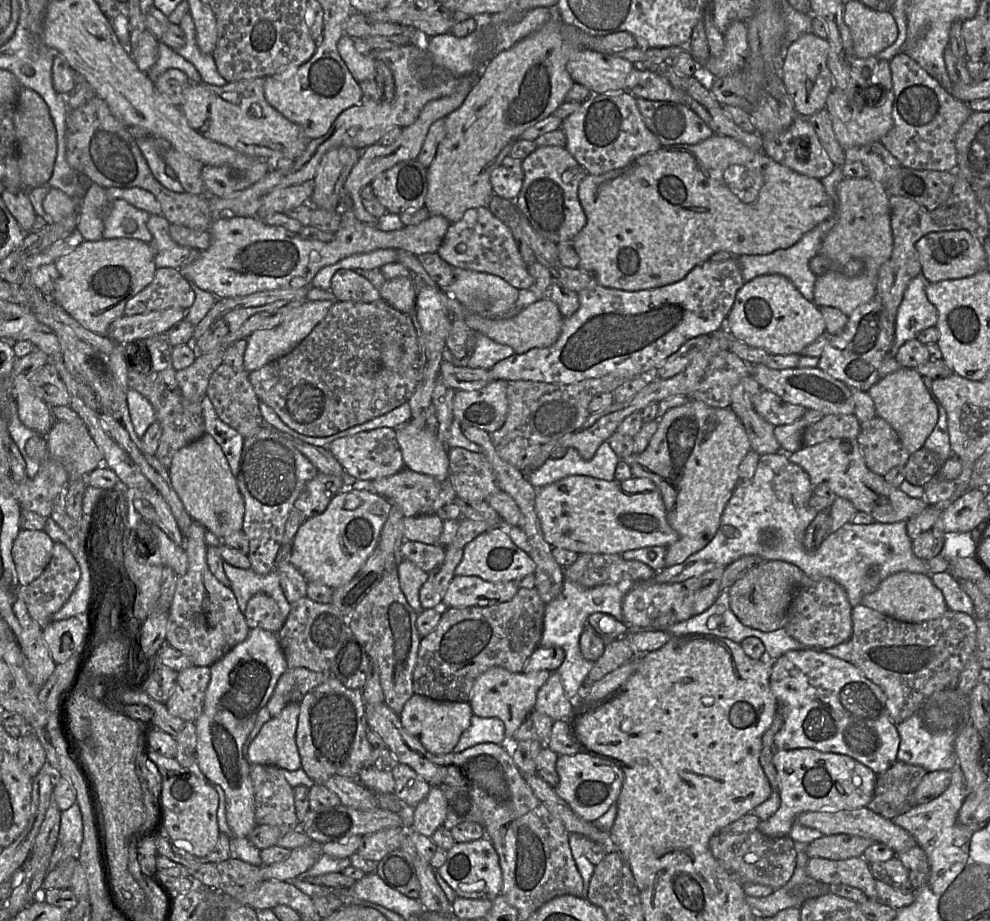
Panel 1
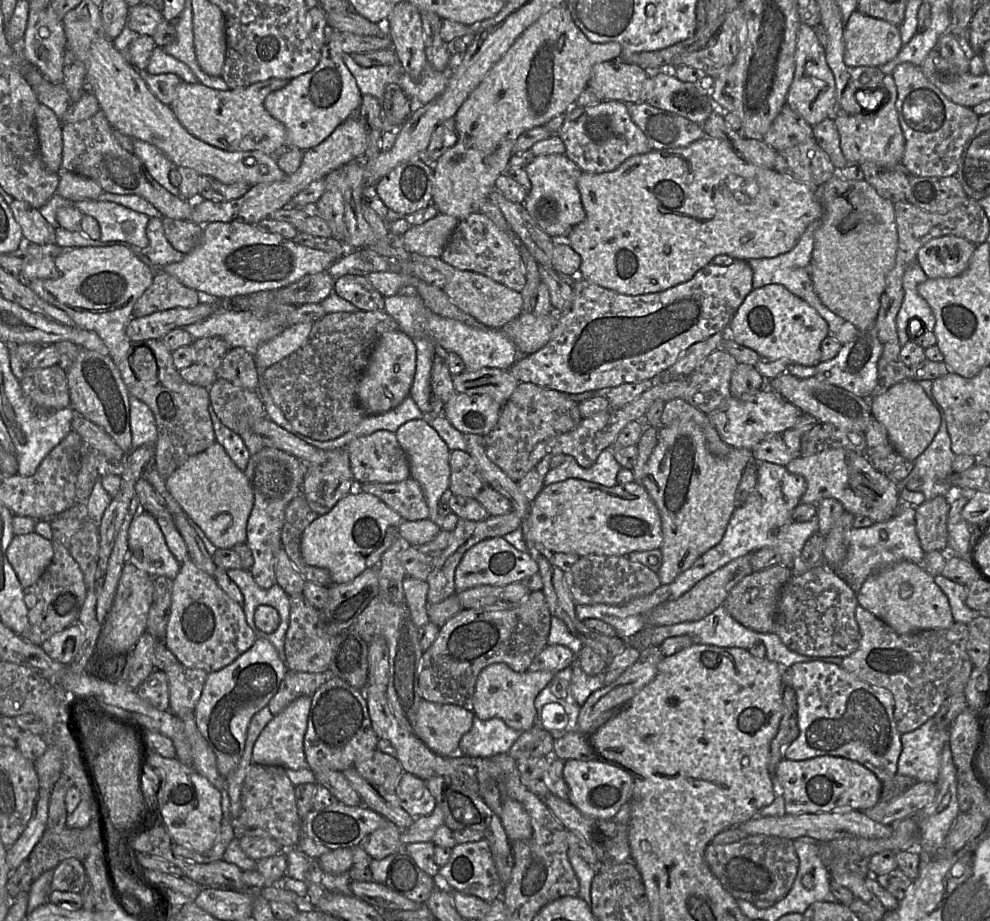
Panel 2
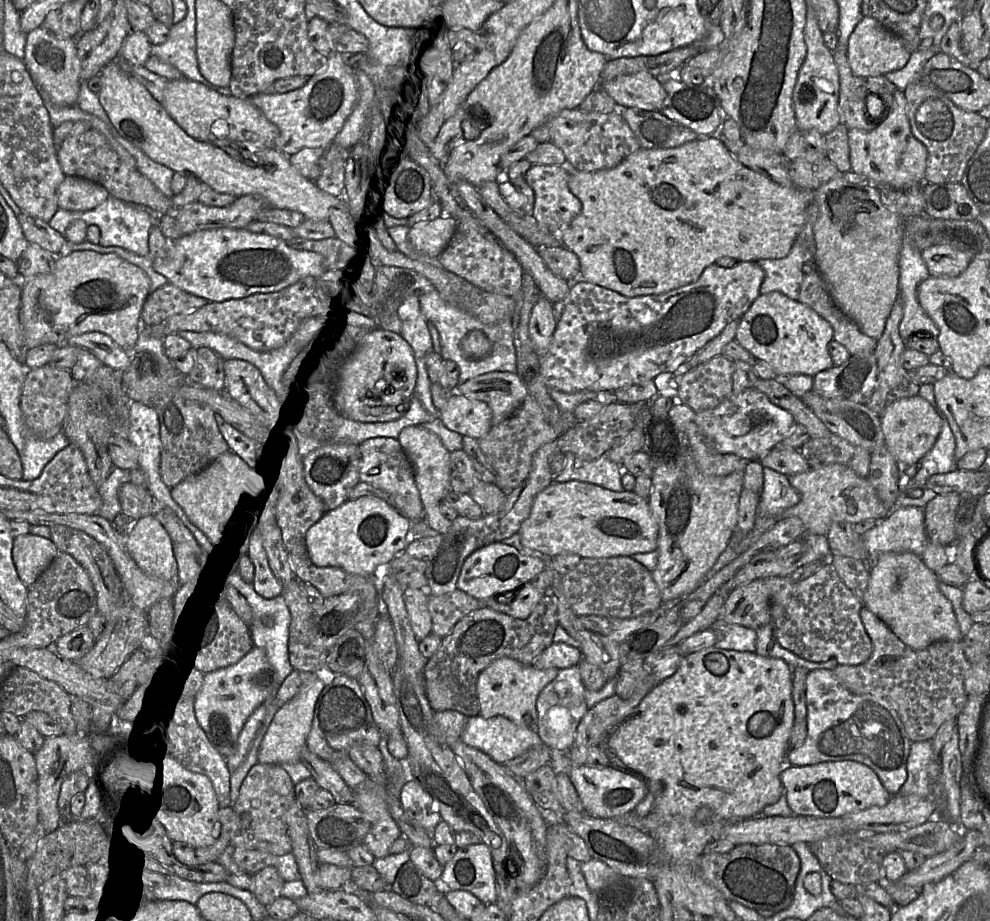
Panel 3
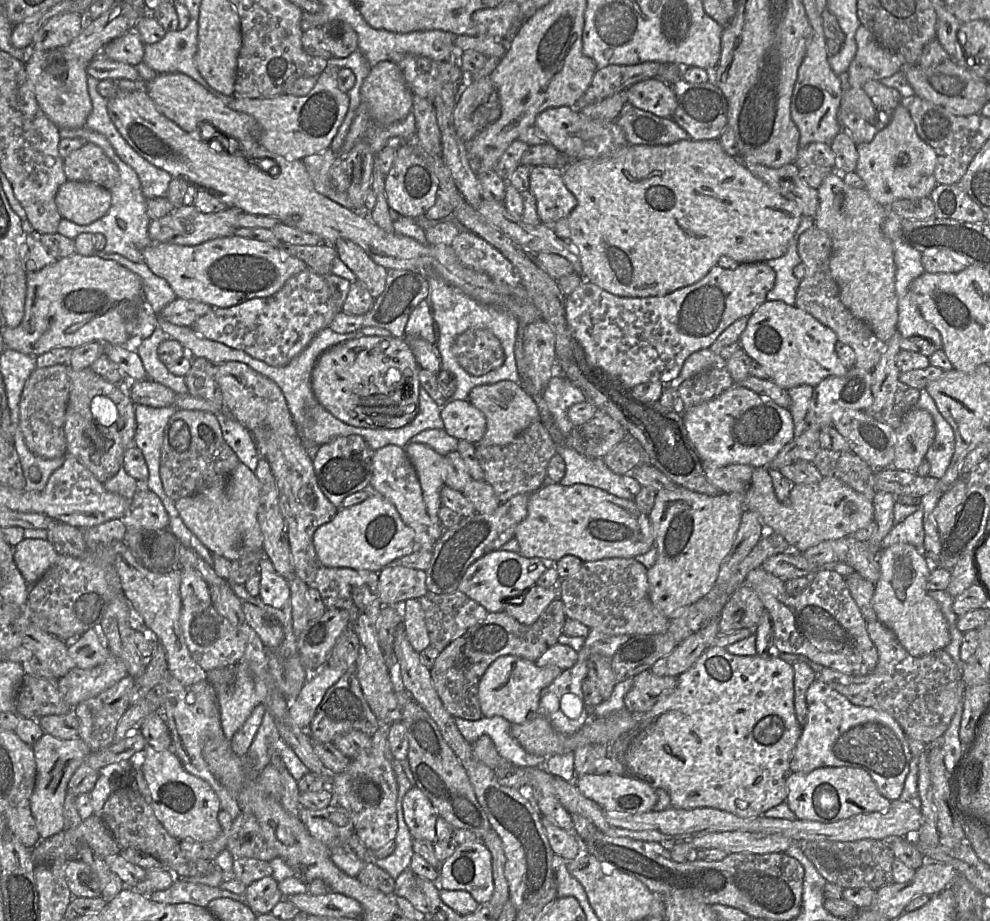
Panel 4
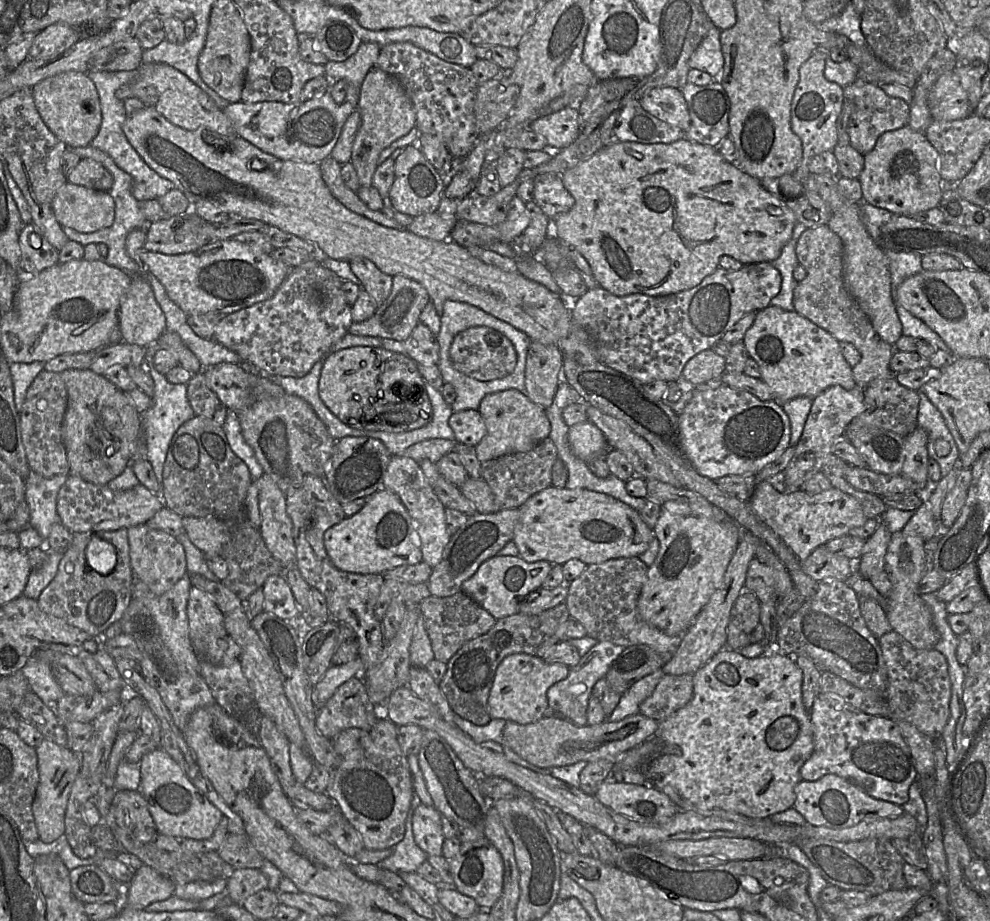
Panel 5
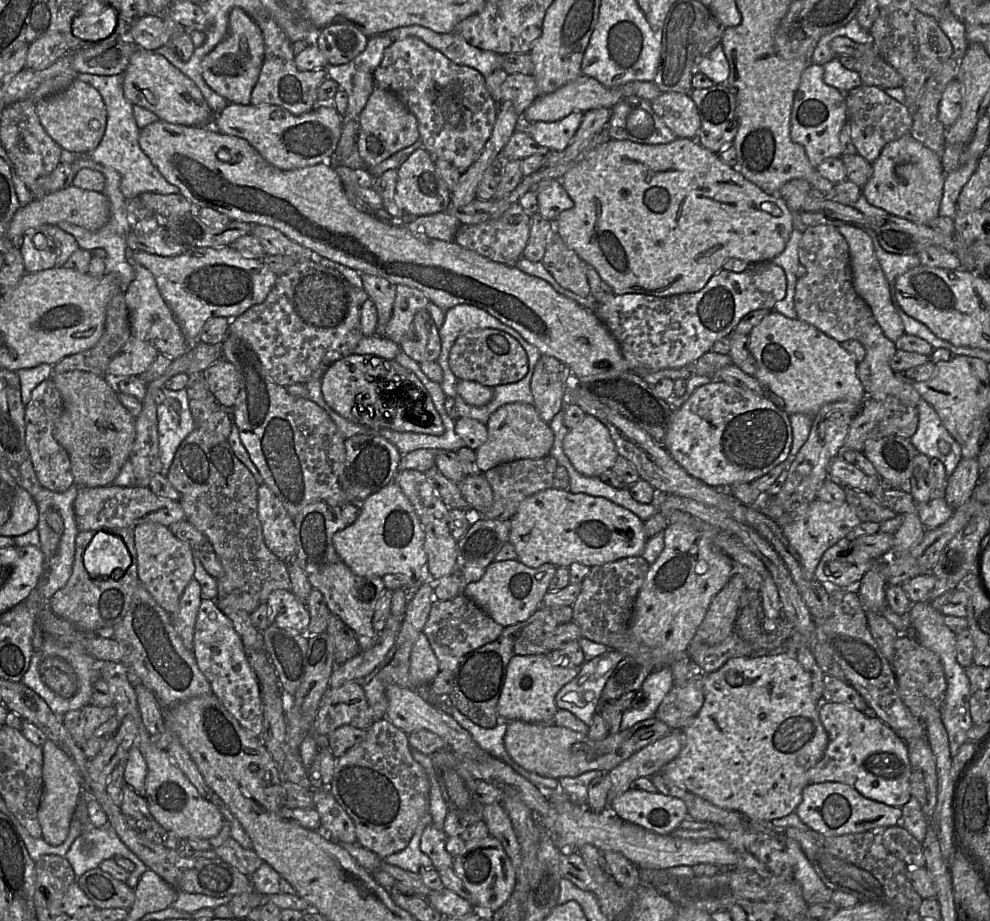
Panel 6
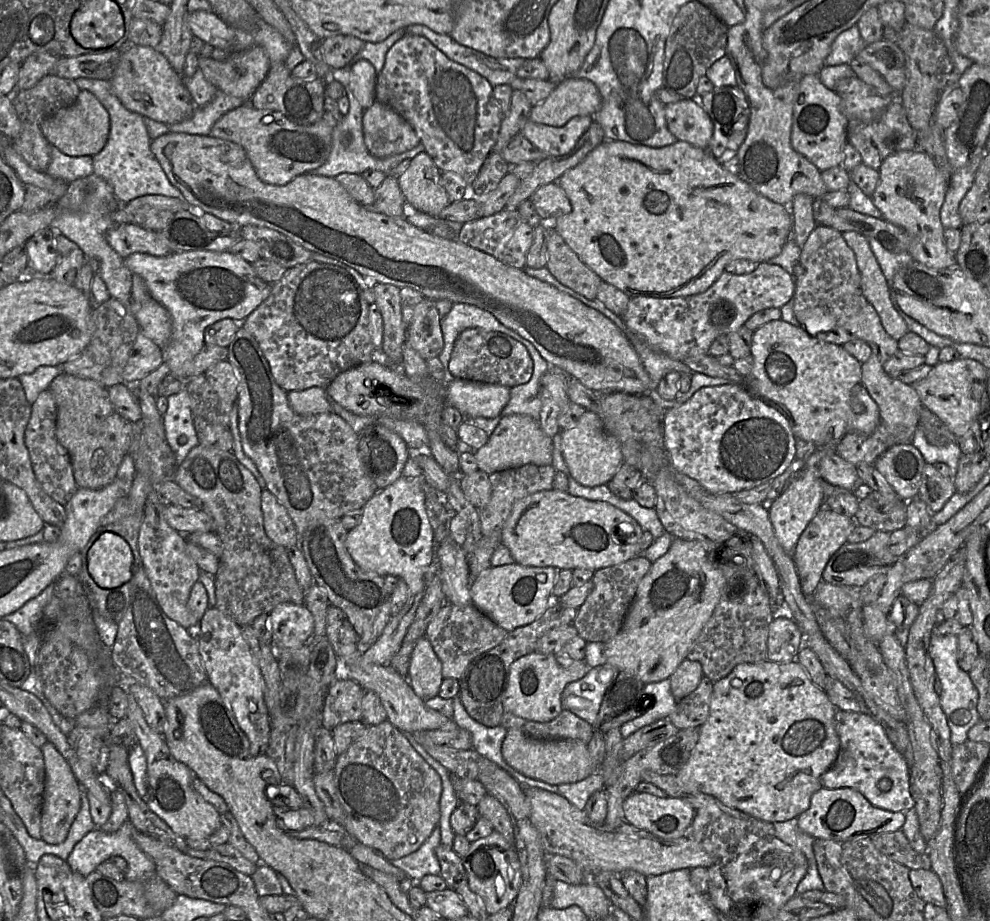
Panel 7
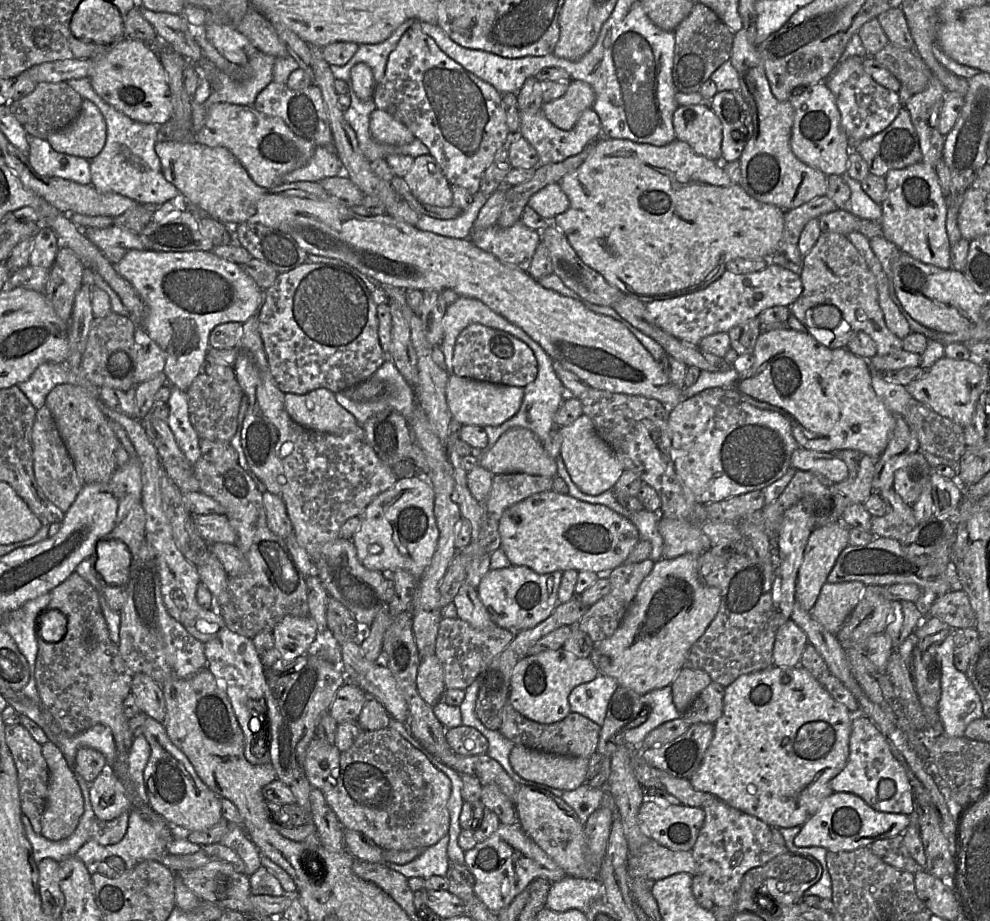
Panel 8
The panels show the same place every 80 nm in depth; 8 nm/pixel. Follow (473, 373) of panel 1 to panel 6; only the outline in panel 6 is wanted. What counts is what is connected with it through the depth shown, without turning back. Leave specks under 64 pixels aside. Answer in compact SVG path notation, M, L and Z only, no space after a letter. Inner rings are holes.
M508 403L499 407L487 422L486 442L477 450L476 463L481 473L510 461L518 459L539 459L550 454L554 435L548 423L539 416L532 404Z

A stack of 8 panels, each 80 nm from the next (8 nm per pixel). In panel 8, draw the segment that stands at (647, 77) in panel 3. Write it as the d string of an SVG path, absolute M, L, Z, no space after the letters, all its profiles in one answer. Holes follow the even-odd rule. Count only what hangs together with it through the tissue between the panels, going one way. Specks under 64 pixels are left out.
M681 105L673 114L678 140L686 142L697 154L720 162L722 125L708 105Z

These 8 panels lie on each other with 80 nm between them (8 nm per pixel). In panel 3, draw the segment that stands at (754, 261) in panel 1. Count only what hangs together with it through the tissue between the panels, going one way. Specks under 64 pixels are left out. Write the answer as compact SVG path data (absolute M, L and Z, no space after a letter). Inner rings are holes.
M810 202L807 221L790 252L783 258L756 261L765 271L761 294L778 291L793 300L799 299L800 286L804 278L803 266L812 262L815 252L813 226L816 218L817 205Z

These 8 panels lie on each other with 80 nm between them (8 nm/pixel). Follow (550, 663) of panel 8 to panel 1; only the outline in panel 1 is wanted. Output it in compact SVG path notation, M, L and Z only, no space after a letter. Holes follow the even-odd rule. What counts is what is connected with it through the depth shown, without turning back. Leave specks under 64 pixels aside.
M491 667L482 673L472 687L469 705L475 716L498 718L505 725L506 741L513 740L527 716L534 710L537 692L548 680L551 672L541 670L532 673L513 673L502 667Z

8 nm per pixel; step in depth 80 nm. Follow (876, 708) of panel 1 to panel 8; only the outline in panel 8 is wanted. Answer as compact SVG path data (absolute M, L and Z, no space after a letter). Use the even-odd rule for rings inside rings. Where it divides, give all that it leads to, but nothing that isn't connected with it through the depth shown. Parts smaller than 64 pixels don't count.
M854 715L853 720L852 720L852 729L851 729L851 734L850 734L850 739L849 739L849 757L847 760L847 763L845 765L845 767L843 768L843 770L837 774L831 781L830 781L830 787L834 792L848 792L848 793L852 793L855 794L857 796L859 796L860 798L862 798L871 808L873 808L876 811L879 812L886 812L886 813L897 813L897 814L906 814L906 815L910 815L913 813L914 811L914 795L913 795L913 788L910 784L910 781L908 779L907 773L904 769L904 767L902 766L902 764L894 757L894 755L891 752L891 749L885 739L885 737L883 736L882 732L874 725L872 724L872 722L870 721L869 718L867 718L864 715ZM882 779L891 779L892 781L894 781L895 783L895 793L894 795L889 798L889 799L885 799L882 800L878 797L877 794L877 788L878 788L878 784L880 782L880 780Z

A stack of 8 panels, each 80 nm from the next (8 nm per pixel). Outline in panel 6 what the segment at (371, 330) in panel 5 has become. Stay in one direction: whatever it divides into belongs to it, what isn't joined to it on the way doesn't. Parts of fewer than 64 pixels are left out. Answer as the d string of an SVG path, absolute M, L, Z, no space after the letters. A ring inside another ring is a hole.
M402 284L397 285L392 315L384 327L382 337L400 344L410 330L416 313L425 309L429 303L422 291Z

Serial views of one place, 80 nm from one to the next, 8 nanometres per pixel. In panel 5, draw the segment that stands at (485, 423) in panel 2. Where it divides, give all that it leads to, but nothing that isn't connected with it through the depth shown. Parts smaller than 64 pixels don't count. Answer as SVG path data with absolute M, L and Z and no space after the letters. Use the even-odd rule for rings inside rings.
M478 410L453 412L449 425L458 443L476 446L486 434L486 425Z

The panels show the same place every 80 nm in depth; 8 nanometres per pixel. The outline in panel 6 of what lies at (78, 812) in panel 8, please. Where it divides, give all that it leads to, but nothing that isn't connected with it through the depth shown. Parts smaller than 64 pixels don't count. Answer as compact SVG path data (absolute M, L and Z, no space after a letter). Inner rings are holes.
M47 740L42 745L43 793L38 808L41 838L52 846L60 845L67 837L70 824L81 798L81 775L74 761L54 742Z

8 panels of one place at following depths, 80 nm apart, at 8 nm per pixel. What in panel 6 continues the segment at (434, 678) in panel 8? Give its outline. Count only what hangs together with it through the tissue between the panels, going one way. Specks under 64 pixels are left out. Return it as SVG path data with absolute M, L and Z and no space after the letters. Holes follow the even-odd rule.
M424 632L420 633L410 655L411 688L430 686L438 672L439 663Z

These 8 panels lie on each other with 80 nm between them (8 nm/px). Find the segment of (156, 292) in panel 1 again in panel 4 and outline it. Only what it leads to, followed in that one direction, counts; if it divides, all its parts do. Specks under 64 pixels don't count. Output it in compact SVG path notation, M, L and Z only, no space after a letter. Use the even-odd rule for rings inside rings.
M176 297L157 315L160 320L191 327L198 318L206 314L211 308L210 305L203 302Z

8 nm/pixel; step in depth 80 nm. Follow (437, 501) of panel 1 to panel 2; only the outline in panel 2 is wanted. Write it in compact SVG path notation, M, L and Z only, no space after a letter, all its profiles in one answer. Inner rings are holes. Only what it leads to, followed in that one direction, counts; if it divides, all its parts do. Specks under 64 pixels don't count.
M412 477L395 483L362 483L359 490L382 500L404 520L417 521L429 517L421 486Z

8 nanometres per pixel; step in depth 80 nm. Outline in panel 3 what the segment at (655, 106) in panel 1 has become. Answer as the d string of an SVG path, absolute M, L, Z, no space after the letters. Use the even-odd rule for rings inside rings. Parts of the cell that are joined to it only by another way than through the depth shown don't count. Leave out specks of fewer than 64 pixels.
M634 107L619 108L619 111L641 148L675 148L699 138L694 131L669 119L661 111Z

